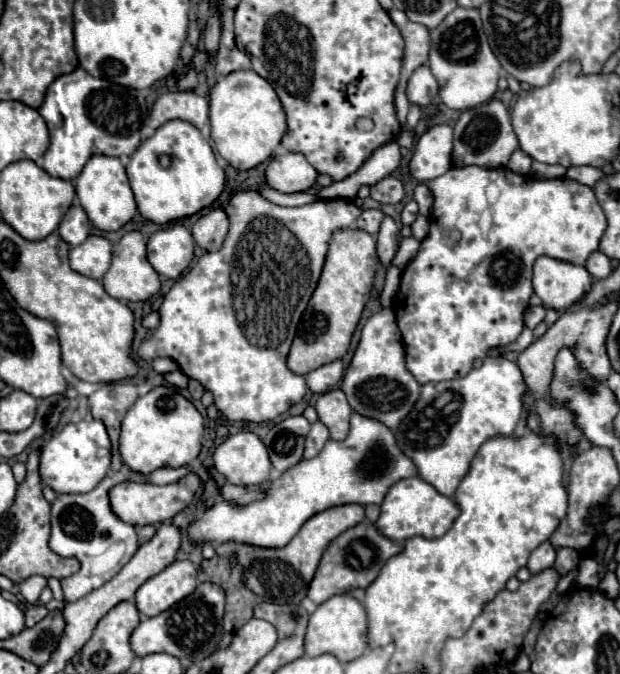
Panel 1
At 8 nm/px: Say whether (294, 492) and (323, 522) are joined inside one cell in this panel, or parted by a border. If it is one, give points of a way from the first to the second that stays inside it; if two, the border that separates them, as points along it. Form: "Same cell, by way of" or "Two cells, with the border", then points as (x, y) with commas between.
Two cells, with the border (232, 542), (261, 548), (282, 548), (288, 545), (310, 517), (340, 505), (360, 504), (365, 506)

